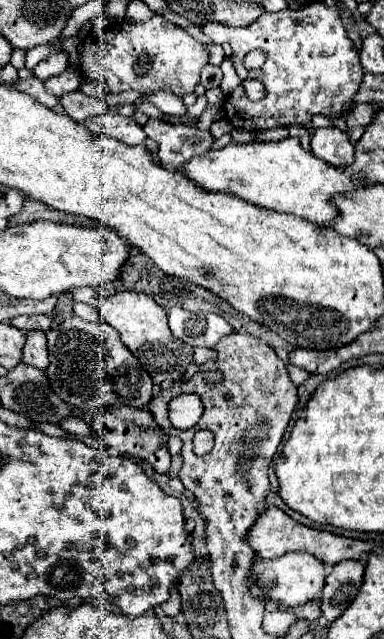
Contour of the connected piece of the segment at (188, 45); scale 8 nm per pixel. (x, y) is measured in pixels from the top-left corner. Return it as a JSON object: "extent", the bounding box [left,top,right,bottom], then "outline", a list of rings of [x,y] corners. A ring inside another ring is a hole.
{"extent":[81,16,209,96],"outline":[[[151,16],[151,20],[137,24],[133,20],[123,20],[104,30],[95,44],[83,42],[81,50],[83,74],[107,82],[111,92],[135,90],[139,94],[149,94],[155,90],[171,90],[175,96],[183,96],[193,92],[199,84],[201,68],[209,62],[205,44],[197,42],[181,26],[167,20],[163,22],[163,16]]]}

